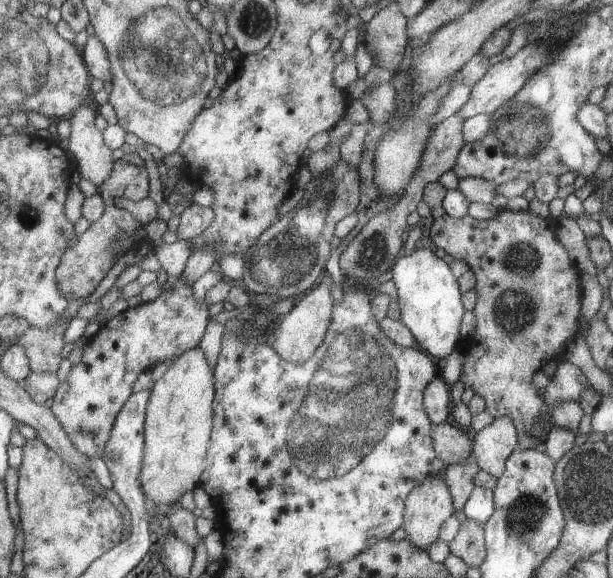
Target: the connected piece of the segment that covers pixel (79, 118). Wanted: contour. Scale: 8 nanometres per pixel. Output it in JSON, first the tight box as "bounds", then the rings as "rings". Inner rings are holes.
{"bounds":[67,102,114,192],"rings":[[[88,102],[74,111],[69,118],[72,129],[67,151],[75,156],[75,166],[80,176],[90,180],[99,192],[113,174],[114,158],[113,149],[106,148],[102,132],[98,132],[94,124],[94,116],[94,108],[88,106]]]}

